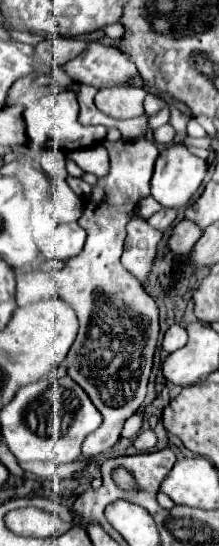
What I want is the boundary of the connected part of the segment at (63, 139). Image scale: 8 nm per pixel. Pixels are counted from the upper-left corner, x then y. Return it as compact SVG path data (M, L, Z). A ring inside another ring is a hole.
M67 92L67 98L61 98L57 94L41 98L37 104L29 106L23 112L23 118L27 124L27 136L31 142L41 144L41 146L51 142L55 150L63 150L63 152L73 152L73 150L101 144L107 136L105 126L83 126L79 122L79 102L73 92Z

